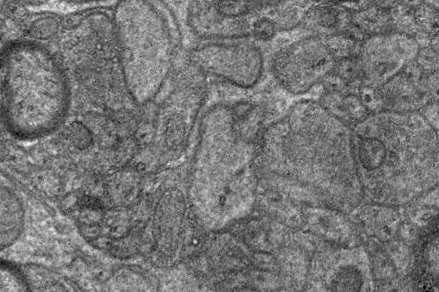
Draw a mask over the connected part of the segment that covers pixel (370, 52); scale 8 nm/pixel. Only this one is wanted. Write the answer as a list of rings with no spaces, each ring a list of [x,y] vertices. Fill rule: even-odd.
[[[390,30],[387,33],[367,35],[365,40],[358,45],[358,58],[361,62],[362,83],[380,88],[410,62],[416,60],[421,41],[418,38]]]

